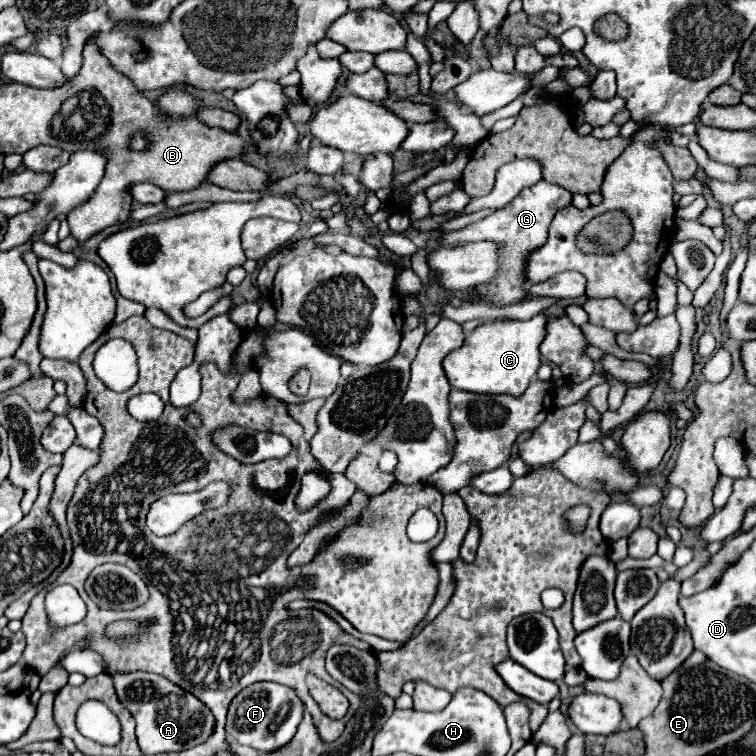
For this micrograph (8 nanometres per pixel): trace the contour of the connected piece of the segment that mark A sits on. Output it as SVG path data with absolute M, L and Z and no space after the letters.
M144 671L118 673L114 675L114 685L118 699L136 719L136 737L144 753L174 753L190 749L204 743L214 731L216 721L212 711L198 697L162 675Z

